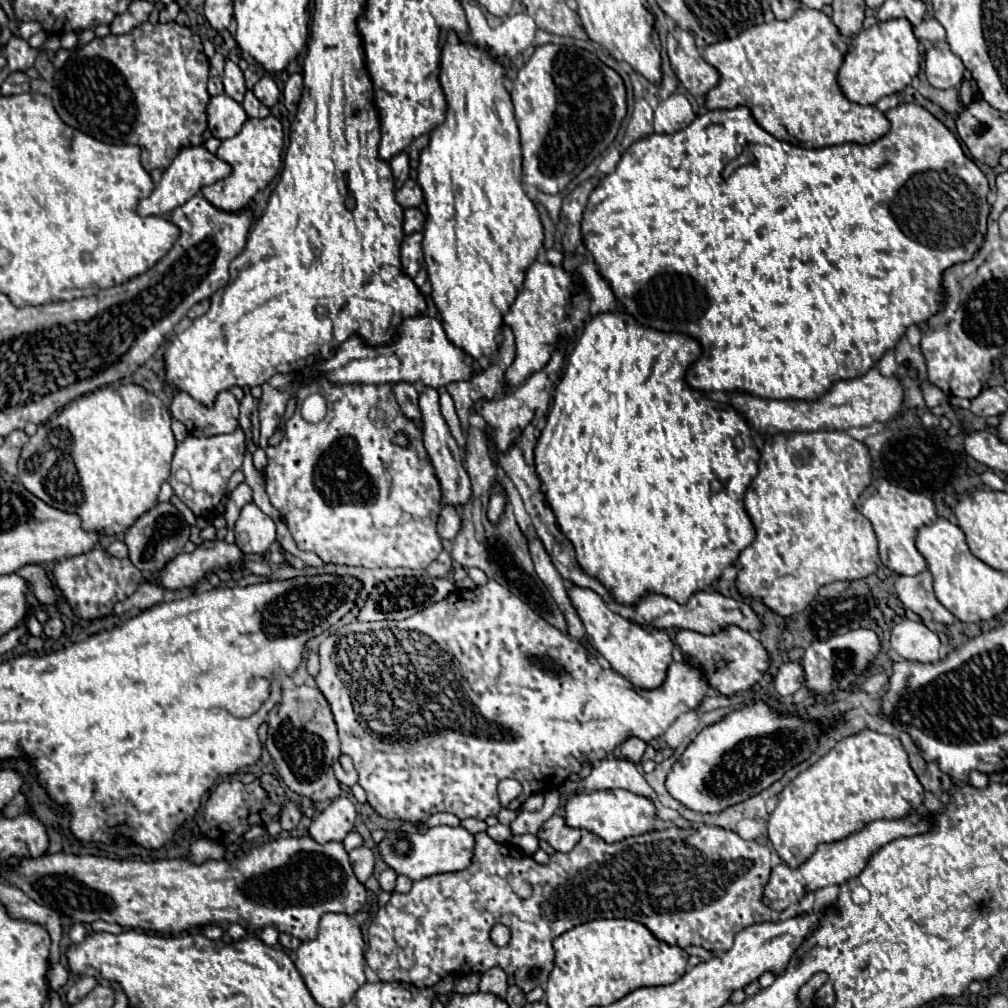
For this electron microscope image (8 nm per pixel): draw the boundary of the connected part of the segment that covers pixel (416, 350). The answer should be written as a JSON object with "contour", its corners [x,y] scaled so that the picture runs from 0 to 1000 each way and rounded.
{"contour":[[[416,313],[400,316],[396,322],[396,334],[392,340],[384,344],[364,344],[358,340],[356,334],[344,336],[334,350],[324,356],[316,358],[311,366],[305,366],[307,370],[314,368],[326,378],[340,382],[340,380],[414,380],[420,378],[424,384],[438,384],[449,378],[463,378],[471,372],[471,366],[467,360],[461,358],[461,350],[455,350],[455,346],[443,336],[439,322],[432,314]]]}

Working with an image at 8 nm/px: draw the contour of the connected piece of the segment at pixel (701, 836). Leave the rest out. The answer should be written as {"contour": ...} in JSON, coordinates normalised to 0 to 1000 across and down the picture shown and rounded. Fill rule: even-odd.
{"contour":[[[695,818],[691,822],[654,822],[606,838],[586,824],[578,822],[576,828],[576,834],[564,846],[549,846],[543,858],[533,858],[511,838],[497,838],[483,826],[473,826],[469,856],[463,862],[412,874],[406,886],[390,886],[386,896],[374,902],[366,920],[366,941],[362,943],[364,957],[378,973],[408,975],[412,979],[430,979],[445,965],[481,965],[495,957],[505,967],[511,967],[513,977],[525,985],[529,979],[541,979],[543,975],[551,949],[549,932],[588,912],[626,912],[638,916],[662,938],[691,938],[707,947],[723,943],[729,926],[735,922],[765,912],[765,902],[755,894],[757,880],[765,866],[765,844],[751,834],[739,834],[727,824],[707,818]],[[507,868],[517,868],[529,878],[529,888],[525,892],[515,892],[509,886],[503,876]],[[493,916],[503,918],[507,924],[507,934],[501,939],[491,939],[485,932],[485,924]],[[529,961],[535,961],[535,967],[529,969]]]}

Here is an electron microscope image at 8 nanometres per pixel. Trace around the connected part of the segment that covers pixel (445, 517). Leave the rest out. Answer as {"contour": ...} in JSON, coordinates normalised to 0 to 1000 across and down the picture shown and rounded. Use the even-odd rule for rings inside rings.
{"contour":[[[441,503],[441,505],[438,507],[436,519],[434,519],[434,529],[436,529],[436,533],[438,533],[439,537],[441,537],[441,535],[449,537],[451,531],[453,531],[453,527],[455,527],[455,523],[457,523],[457,513],[455,513],[453,505]]]}

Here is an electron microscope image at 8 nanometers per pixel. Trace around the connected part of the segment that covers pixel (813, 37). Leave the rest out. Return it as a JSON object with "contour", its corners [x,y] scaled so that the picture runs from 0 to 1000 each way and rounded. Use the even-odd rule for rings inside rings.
{"contour":[[[795,7],[793,11],[789,11],[787,17],[783,17],[781,21],[765,21],[765,23],[755,23],[755,25],[747,25],[743,27],[741,31],[733,33],[729,39],[717,39],[713,43],[705,43],[697,49],[697,59],[707,64],[711,70],[713,70],[713,82],[699,94],[699,106],[701,108],[727,108],[727,106],[741,106],[749,120],[761,130],[765,132],[767,136],[771,138],[777,138],[781,142],[787,142],[787,144],[793,144],[793,146],[803,146],[803,148],[811,148],[811,146],[824,146],[824,144],[836,144],[836,142],[864,142],[864,140],[870,140],[872,136],[876,136],[880,130],[882,130],[882,120],[878,118],[878,114],[874,110],[870,110],[866,104],[850,104],[850,102],[844,102],[842,98],[838,98],[838,94],[834,92],[832,84],[830,84],[830,70],[832,70],[832,64],[836,61],[836,55],[840,53],[840,43],[834,39],[830,27],[826,25],[826,21],[816,13],[816,11],[811,11],[811,9],[803,9],[803,7]]]}

